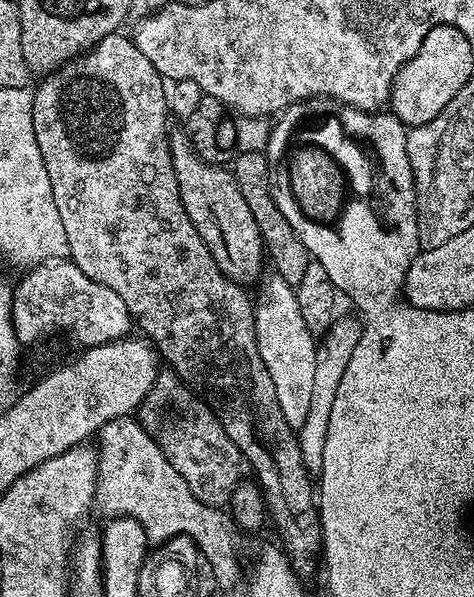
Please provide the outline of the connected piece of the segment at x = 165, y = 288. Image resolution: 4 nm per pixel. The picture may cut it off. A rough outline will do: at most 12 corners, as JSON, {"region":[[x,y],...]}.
{"region":[[118,31],[32,90],[68,260],[253,464],[291,567],[319,501],[254,302],[187,219],[167,81]]}

